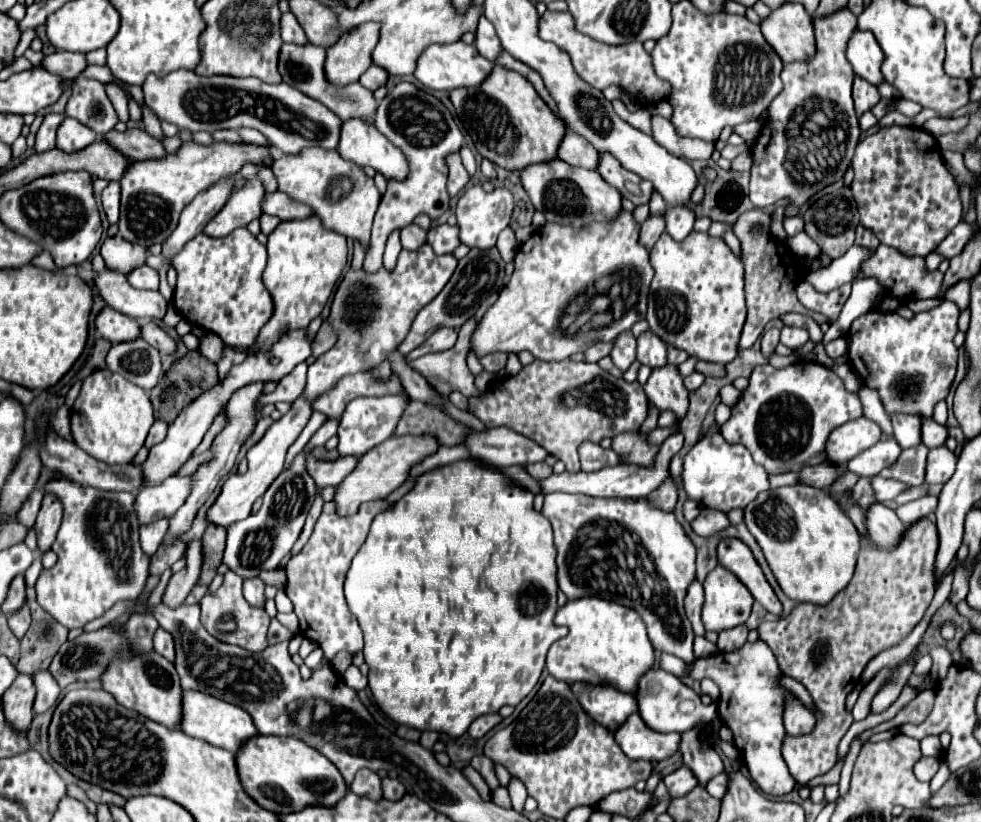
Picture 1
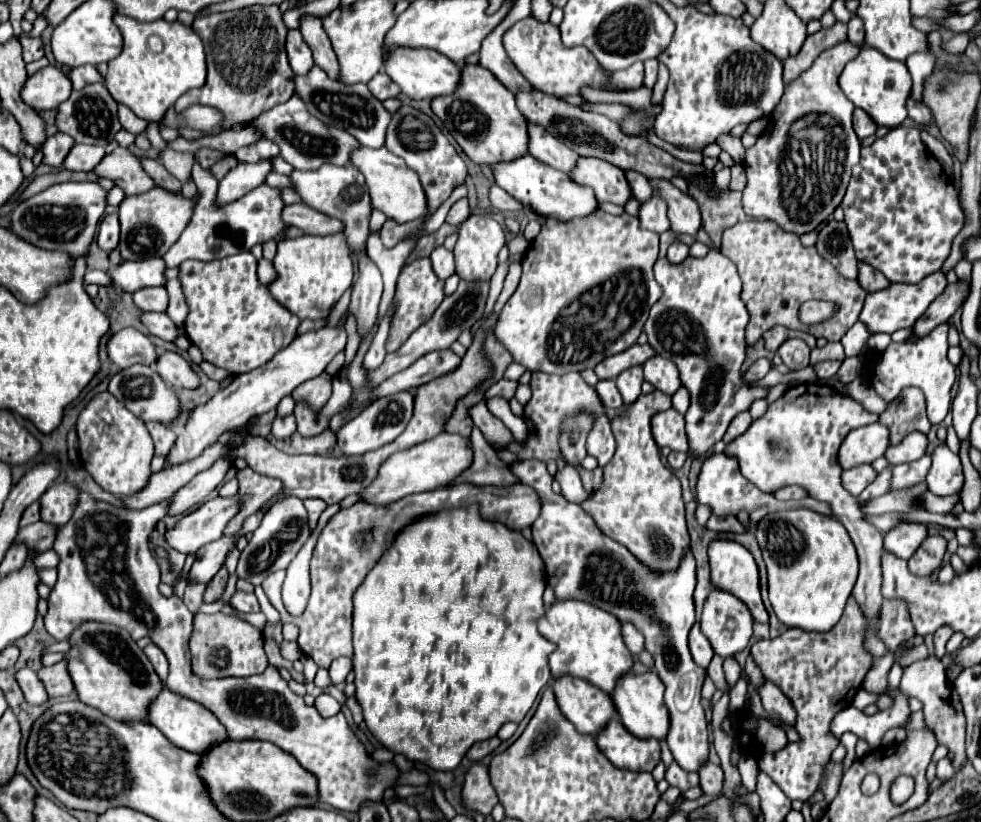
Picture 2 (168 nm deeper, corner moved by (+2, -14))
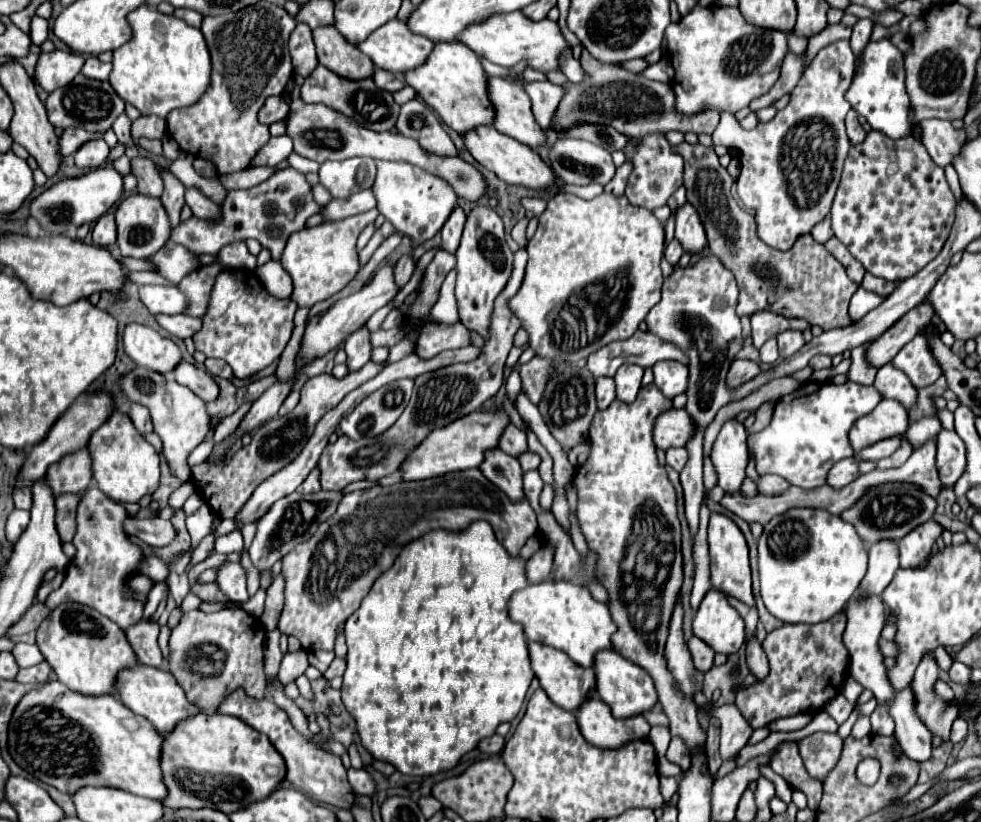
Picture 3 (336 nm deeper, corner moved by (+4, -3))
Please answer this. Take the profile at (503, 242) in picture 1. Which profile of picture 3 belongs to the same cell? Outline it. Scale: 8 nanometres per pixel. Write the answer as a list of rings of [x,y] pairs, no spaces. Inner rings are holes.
[[[520,249],[514,255],[514,271],[512,271],[510,283],[506,285],[506,291],[502,291],[502,295],[494,303],[490,339],[484,343],[482,355],[470,363],[454,363],[454,365],[442,367],[438,371],[418,375],[410,403],[406,405],[400,419],[382,435],[378,435],[374,439],[360,439],[360,441],[352,441],[350,437],[340,435],[336,443],[328,443],[318,461],[318,467],[322,471],[322,475],[320,475],[322,489],[336,491],[336,489],[344,489],[346,485],[360,481],[360,479],[378,481],[386,475],[392,475],[394,471],[400,469],[400,465],[404,463],[408,453],[412,453],[434,429],[446,427],[448,423],[476,411],[484,401],[488,401],[490,397],[494,397],[498,393],[498,389],[504,383],[506,357],[514,345],[514,335],[520,329],[520,319],[512,315],[512,311],[508,309],[508,301],[518,293],[518,289],[522,285],[526,263],[528,263],[528,253],[526,253],[526,249]]]

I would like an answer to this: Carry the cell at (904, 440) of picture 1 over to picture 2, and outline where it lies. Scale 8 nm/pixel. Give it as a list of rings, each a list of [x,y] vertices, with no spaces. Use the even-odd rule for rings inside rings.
[[[916,388],[902,390],[902,394],[890,402],[886,412],[880,414],[880,422],[890,430],[892,446],[900,444],[904,436],[916,428],[930,428],[922,391]]]

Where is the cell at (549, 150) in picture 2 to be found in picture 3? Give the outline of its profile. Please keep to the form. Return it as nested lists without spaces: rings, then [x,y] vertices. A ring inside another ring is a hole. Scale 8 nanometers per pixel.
[[[488,77],[486,91],[494,107],[492,127],[530,147],[544,143],[546,131],[534,123],[530,97],[518,83],[502,77]]]

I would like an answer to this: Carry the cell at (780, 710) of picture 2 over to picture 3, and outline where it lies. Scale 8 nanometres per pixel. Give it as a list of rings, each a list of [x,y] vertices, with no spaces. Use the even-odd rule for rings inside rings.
[[[746,637],[746,657],[748,657],[750,673],[756,675],[758,681],[762,681],[766,677],[766,671],[770,671],[770,669],[768,669],[768,663],[766,663],[764,649],[762,649],[762,645],[756,637]]]

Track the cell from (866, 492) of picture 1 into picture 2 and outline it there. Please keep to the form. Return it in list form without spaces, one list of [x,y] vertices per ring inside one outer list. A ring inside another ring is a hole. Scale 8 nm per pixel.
[[[886,468],[884,472],[880,472],[878,478],[872,484],[868,484],[868,488],[858,496],[858,500],[860,502],[870,502],[870,500],[874,500],[878,496],[884,496],[890,490],[890,476],[892,476],[890,468]]]

